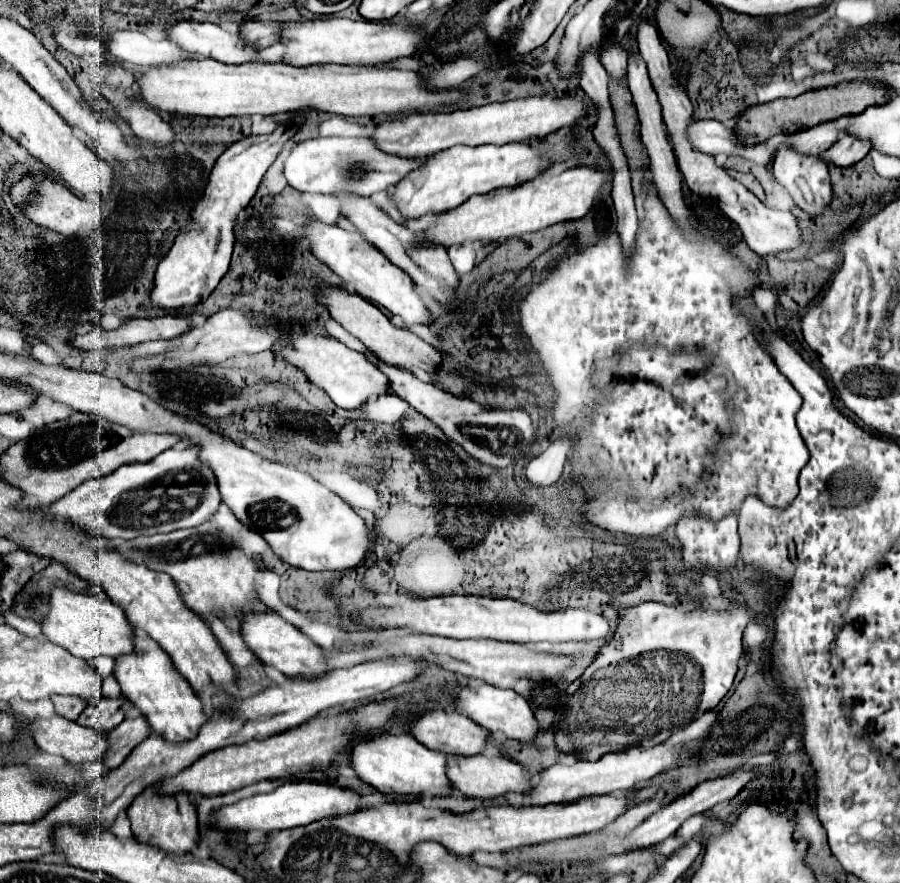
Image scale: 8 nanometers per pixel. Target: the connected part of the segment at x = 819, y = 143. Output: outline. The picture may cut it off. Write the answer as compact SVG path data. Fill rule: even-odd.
M825 121L809 129L801 129L793 135L787 135L787 143L791 143L797 151L803 151L807 155L821 155L827 151L843 133L845 129L839 127L837 121Z

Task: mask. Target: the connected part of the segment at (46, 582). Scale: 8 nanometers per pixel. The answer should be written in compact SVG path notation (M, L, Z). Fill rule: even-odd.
M51 563L43 571L35 573L23 589L17 593L11 611L17 617L33 619L37 623L43 623L49 611L49 591L55 587L65 587L75 592L83 592L89 588L89 583L69 573L63 565Z

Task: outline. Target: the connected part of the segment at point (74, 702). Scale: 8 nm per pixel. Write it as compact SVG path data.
M51 695L51 701L55 705L55 711L67 719L77 719L81 711L87 707L87 701L83 697L73 695Z

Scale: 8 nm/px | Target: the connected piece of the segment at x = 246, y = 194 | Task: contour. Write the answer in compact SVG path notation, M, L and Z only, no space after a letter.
M279 125L273 135L251 135L233 143L215 163L205 195L191 213L191 223L181 229L171 251L161 259L155 273L155 287L151 291L151 301L155 307L177 309L185 305L197 305L207 299L209 293L219 285L229 269L233 251L233 225L241 209L247 207L255 195L261 177L275 161L281 145L291 139L295 125Z

